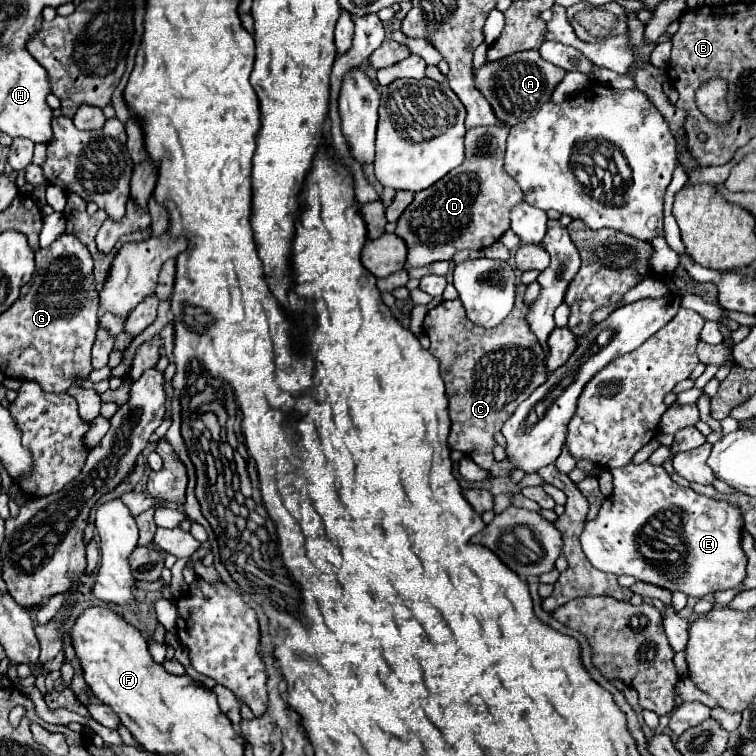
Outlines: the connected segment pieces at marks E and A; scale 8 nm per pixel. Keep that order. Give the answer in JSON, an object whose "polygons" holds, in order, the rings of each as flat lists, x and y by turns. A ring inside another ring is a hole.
{"polygons":[[[649,461,611,469,611,475,615,491,603,501,599,515,593,521,587,521,581,535,583,553,593,567,613,575,631,575,671,591,685,591,689,597,705,597,715,591,733,589,745,579,747,557,741,549,743,517,737,507,727,501,703,497,691,487,677,485,663,467,651,465]],[[531,49,513,53,493,63,485,63,481,69,475,71,475,87,491,103,497,119,513,127,515,123,531,117,537,109,541,109,541,105,551,99,551,93,561,83,563,75,565,69,545,61,537,49]]]}

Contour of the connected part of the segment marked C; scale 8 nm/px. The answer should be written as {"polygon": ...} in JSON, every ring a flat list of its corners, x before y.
{"polygon":[[517,285,513,311,493,329,473,325,459,299,441,301,425,315,423,331,431,339,429,351,439,359,441,377,447,387,451,417,449,447,463,451,465,455,495,447,495,433,501,431,517,405,547,381,549,371,545,365,545,351,527,325,531,305,523,299,525,289,527,285]]}

